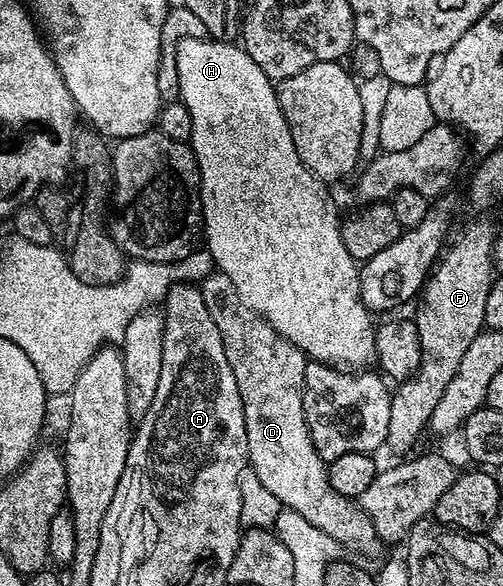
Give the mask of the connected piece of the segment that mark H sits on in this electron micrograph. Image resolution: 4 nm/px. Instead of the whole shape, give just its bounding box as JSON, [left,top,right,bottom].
[178,38,376,372]

